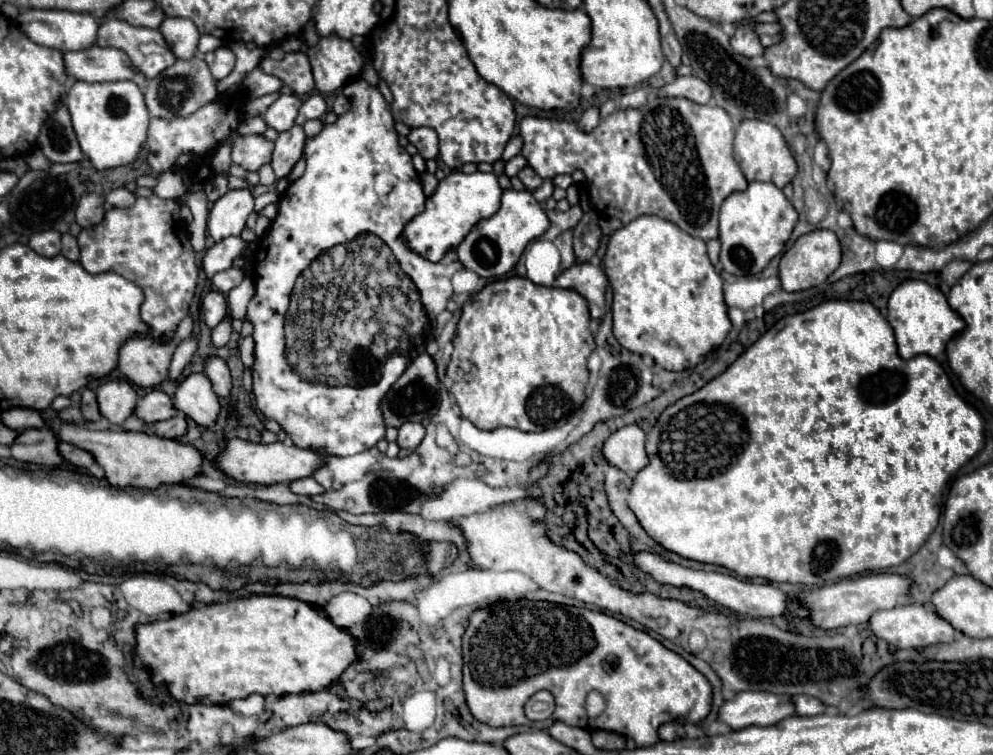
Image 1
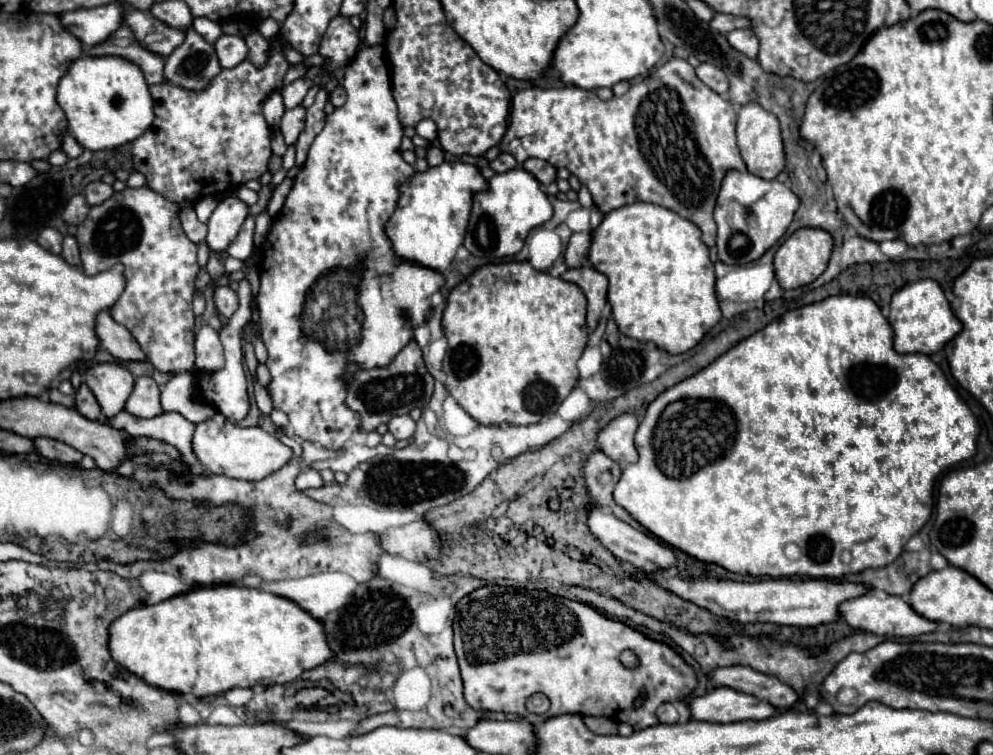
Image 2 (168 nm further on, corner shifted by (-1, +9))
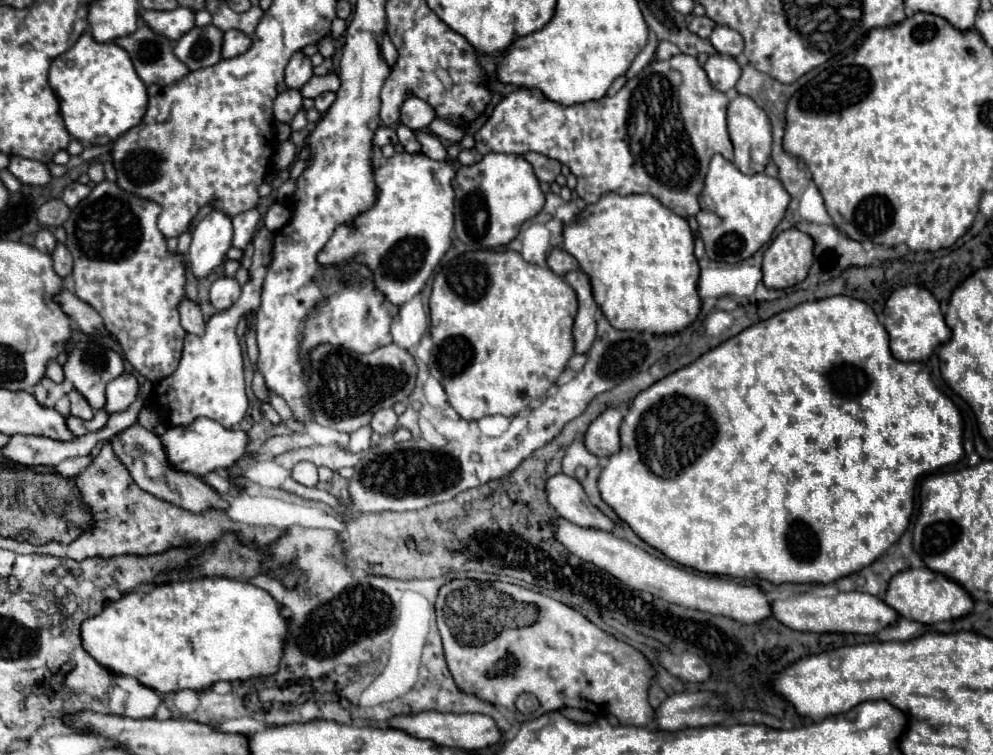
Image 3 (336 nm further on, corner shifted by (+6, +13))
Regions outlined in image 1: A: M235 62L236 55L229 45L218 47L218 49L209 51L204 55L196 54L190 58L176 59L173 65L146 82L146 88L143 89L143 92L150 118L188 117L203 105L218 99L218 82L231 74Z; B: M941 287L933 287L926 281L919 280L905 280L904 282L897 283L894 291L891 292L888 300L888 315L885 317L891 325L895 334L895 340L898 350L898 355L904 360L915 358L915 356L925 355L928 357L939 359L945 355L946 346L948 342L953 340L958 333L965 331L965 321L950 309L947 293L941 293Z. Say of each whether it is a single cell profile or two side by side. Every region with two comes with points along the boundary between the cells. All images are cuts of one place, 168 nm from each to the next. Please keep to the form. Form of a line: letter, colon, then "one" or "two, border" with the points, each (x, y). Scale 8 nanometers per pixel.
A: two, border (203, 55), (210, 74), (218, 81)
B: one

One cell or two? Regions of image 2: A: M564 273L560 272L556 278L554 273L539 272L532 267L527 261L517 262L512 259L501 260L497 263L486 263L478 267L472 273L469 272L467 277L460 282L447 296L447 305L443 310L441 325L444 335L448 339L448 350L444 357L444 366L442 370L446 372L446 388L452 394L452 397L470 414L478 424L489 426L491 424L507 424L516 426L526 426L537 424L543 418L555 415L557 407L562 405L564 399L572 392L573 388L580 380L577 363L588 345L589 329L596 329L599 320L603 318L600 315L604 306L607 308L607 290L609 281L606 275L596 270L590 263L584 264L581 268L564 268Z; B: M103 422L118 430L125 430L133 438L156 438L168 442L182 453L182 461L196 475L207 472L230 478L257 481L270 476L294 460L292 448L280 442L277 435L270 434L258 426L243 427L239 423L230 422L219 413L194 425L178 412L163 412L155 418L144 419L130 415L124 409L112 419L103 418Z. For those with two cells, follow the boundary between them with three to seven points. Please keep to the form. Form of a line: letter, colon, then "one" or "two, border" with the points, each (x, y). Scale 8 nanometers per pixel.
A: two, border (559, 274), (563, 279), (574, 283), (583, 292), (586, 299), (586, 325), (589, 328)
B: two, border (195, 425), (190, 440), (191, 448), (206, 471)

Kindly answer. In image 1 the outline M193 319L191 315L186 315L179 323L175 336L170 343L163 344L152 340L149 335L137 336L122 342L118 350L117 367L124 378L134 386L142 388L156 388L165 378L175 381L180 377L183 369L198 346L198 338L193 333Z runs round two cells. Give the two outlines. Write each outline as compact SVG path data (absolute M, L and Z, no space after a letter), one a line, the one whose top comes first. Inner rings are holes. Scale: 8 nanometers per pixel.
M186 315L179 323L175 336L170 343L163 344L152 340L149 335L137 336L122 342L118 350L117 367L124 378L134 386L142 388L156 388L165 378L168 378L168 369L171 363L173 352L181 341L187 339L193 333L193 319Z
M191 334L175 348L168 369L168 378L172 379L172 381L180 377L183 369L189 364L192 355L195 354L198 346L198 338L195 336L196 335Z

